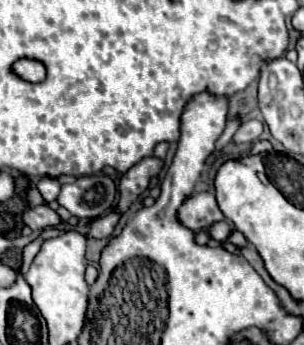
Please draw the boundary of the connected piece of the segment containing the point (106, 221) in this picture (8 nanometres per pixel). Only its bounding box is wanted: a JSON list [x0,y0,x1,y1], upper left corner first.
[86,212,120,238]

